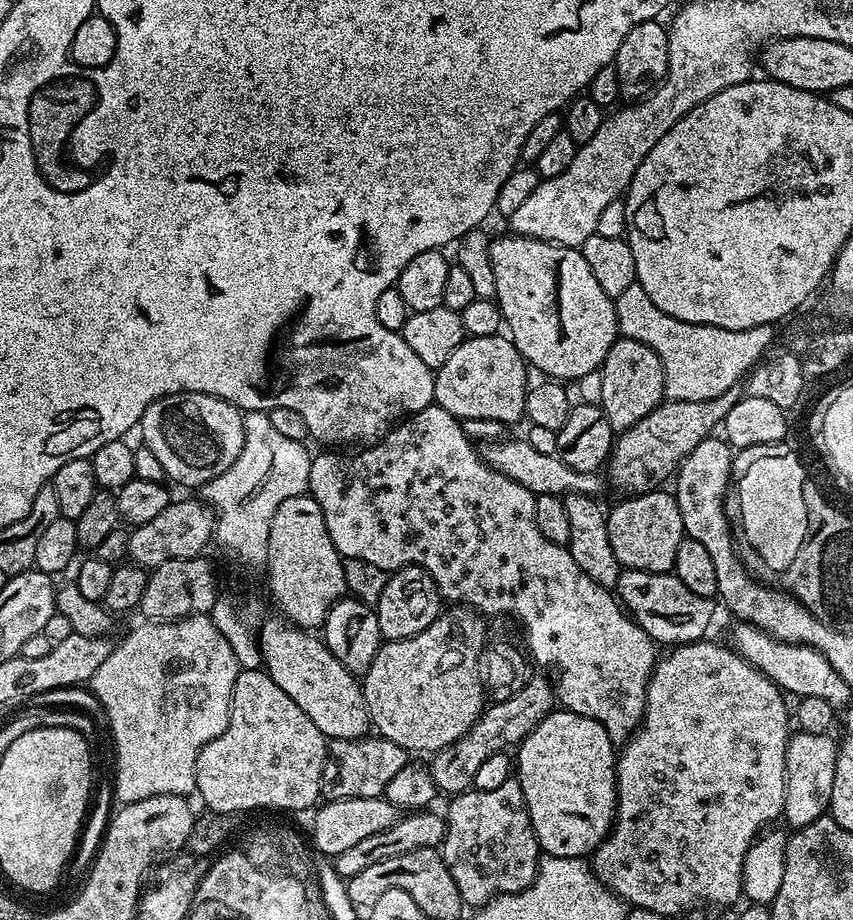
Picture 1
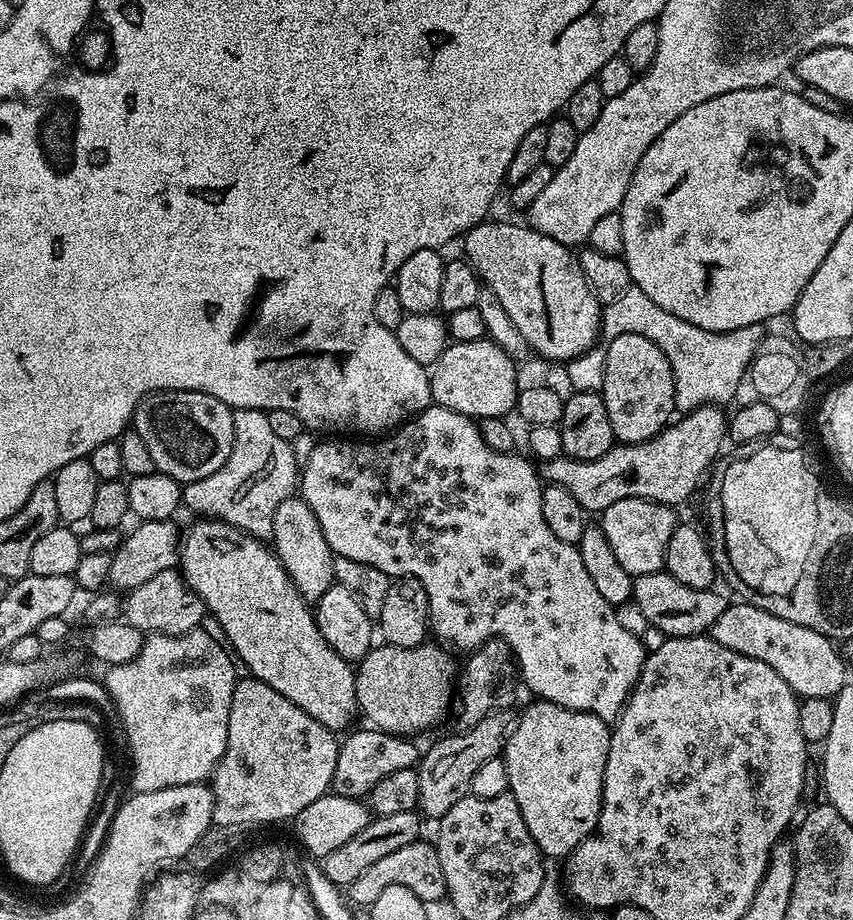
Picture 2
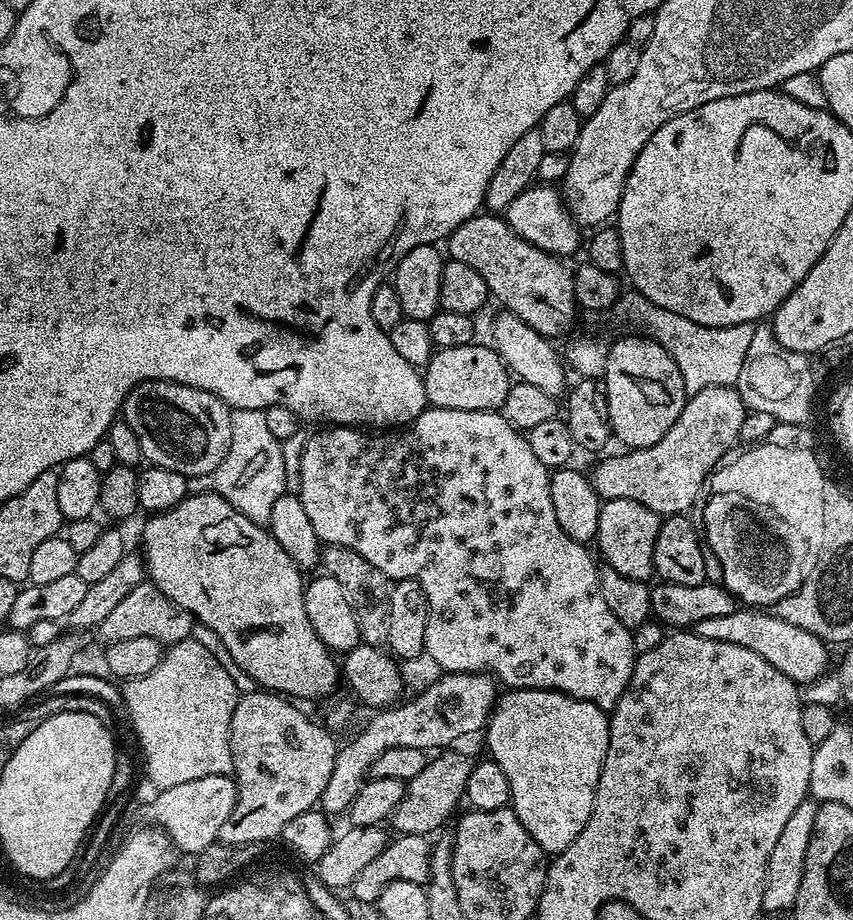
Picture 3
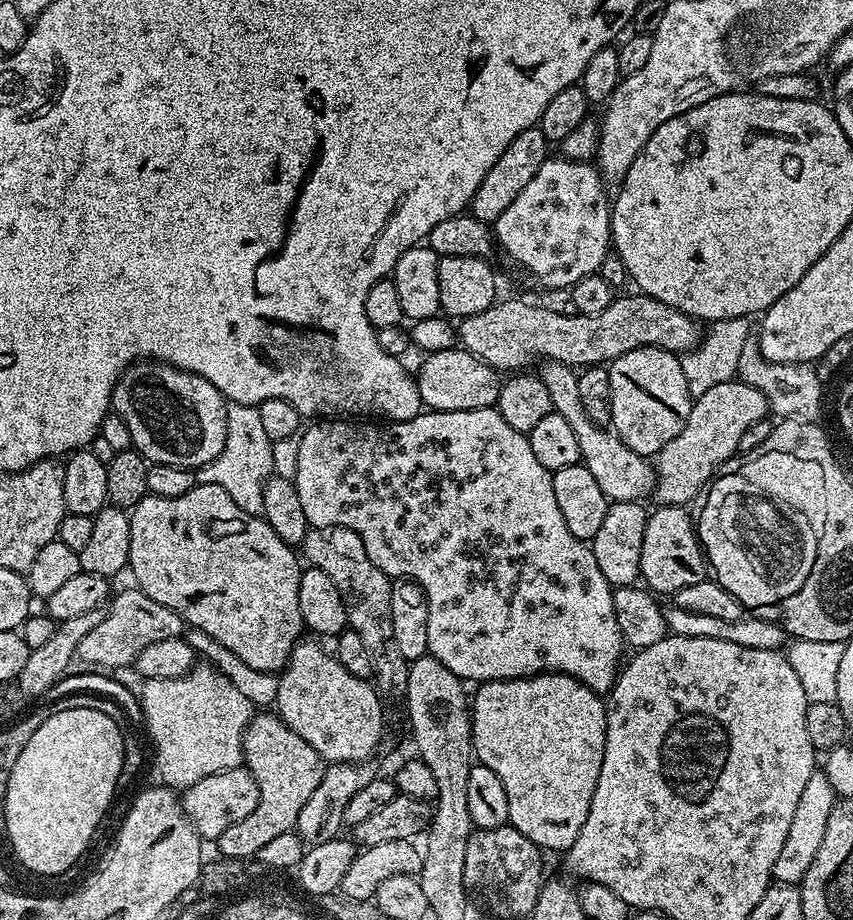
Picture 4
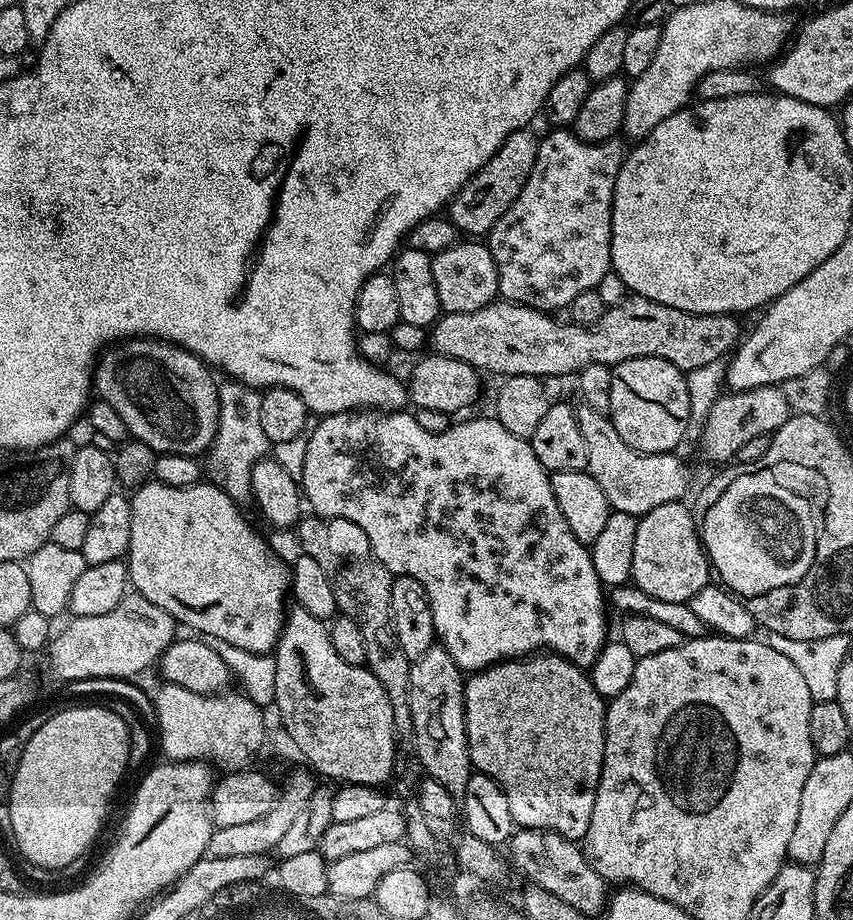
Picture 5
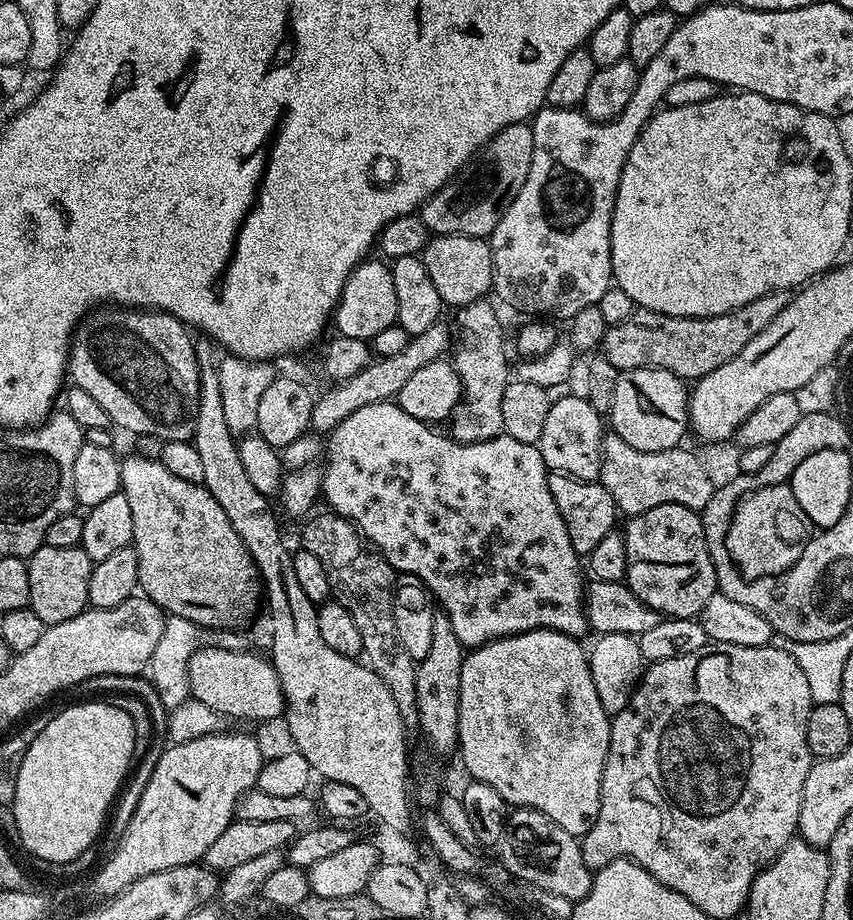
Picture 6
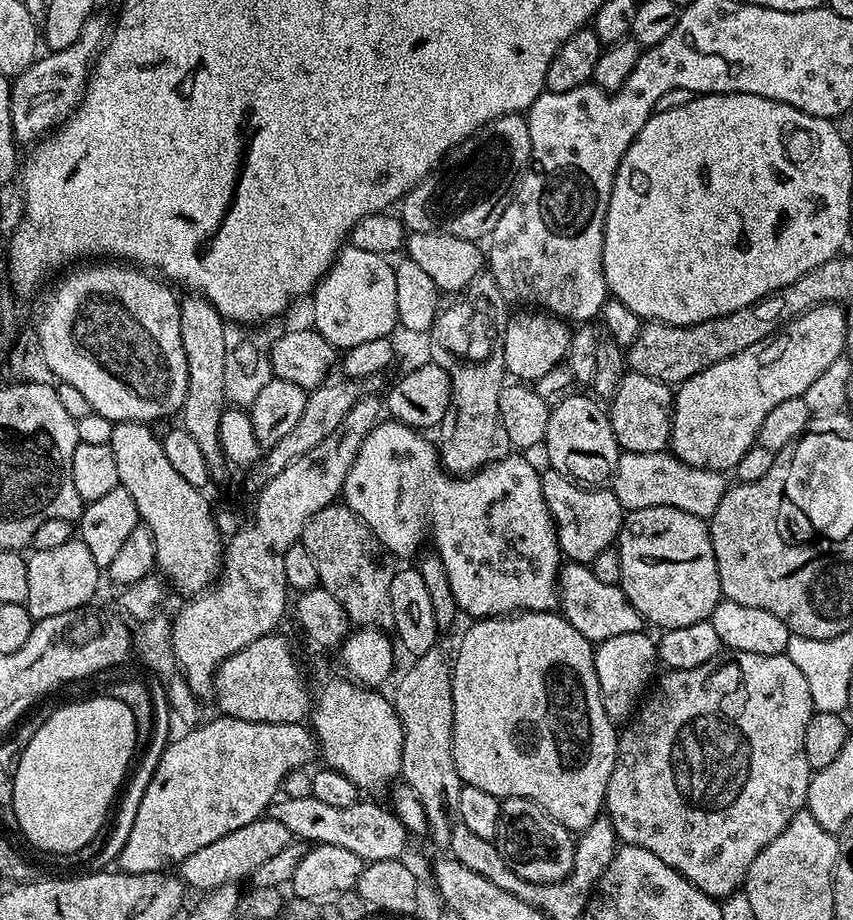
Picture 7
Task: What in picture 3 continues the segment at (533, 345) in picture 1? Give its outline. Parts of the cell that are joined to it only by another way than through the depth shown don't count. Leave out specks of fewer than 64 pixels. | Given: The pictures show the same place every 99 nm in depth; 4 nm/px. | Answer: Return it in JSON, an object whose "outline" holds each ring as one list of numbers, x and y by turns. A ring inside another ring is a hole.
{"outline":[[503,215,471,216,449,234,446,252,451,259,474,266,474,270,482,274,482,282,486,282,489,293,495,299,497,296,507,311,518,314,522,322,534,326,538,334,557,338,575,322,578,305,572,281,573,269,568,269,561,257,551,256,546,250,526,242,526,238,514,234]]}

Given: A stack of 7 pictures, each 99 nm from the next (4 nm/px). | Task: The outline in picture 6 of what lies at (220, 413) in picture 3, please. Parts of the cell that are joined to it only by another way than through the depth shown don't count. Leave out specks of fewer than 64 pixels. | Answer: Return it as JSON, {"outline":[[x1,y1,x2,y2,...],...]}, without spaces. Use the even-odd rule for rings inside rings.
{"outline":[[119,306,89,311,73,335,66,372,75,387,87,390,106,409,117,429,125,428,136,436,156,435,162,441,192,439,200,393,196,345,193,333,168,312]]}

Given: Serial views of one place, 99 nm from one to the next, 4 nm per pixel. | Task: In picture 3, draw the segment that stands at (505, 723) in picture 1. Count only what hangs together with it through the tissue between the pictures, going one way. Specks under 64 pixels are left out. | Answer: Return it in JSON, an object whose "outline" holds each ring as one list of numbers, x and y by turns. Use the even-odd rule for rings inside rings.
{"outline":[[444,750,433,755,422,770,422,774,405,783,402,802,398,802,390,818,391,827,393,829,396,827,395,831,399,835,431,837,441,831,439,828,451,818,452,811,462,804,466,778,470,778,473,761,467,760,462,753,456,751]]}

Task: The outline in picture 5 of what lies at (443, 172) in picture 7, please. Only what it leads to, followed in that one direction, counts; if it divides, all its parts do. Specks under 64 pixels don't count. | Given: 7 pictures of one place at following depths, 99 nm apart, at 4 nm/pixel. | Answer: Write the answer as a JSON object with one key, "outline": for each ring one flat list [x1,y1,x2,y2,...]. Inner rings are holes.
{"outline":[[531,127,520,128,458,190,458,194,447,205,446,216,455,226,457,233,468,238,484,238,492,231,492,227,514,206,514,198,522,194,522,186,526,186,526,178,530,178,530,170,534,170,534,158,538,158,540,141]]}

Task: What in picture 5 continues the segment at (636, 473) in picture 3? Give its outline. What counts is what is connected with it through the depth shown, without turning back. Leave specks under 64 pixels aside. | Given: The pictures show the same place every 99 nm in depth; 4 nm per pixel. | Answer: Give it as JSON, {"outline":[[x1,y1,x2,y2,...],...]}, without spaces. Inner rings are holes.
{"outline":[[763,384,745,392,729,391,717,398,714,406,710,406,710,414,704,419,704,452,712,460,731,461,749,438,755,438,758,434,771,436,791,415,793,410,786,402,783,387]]}

